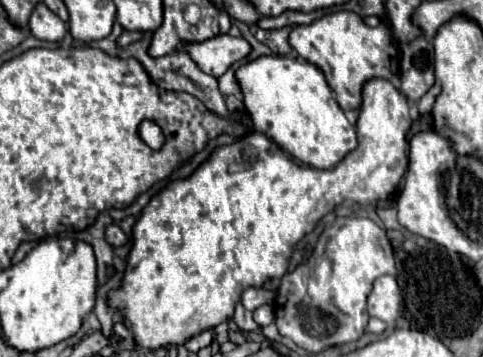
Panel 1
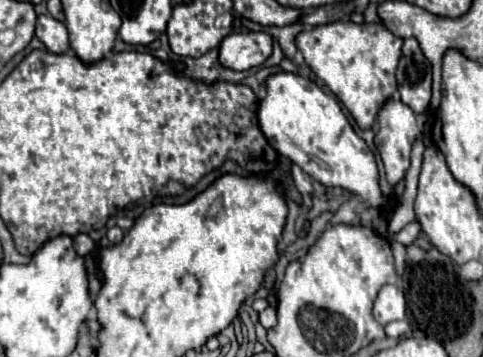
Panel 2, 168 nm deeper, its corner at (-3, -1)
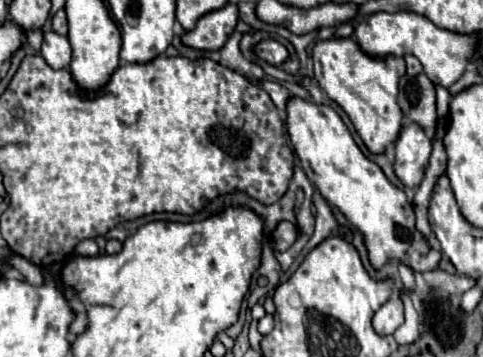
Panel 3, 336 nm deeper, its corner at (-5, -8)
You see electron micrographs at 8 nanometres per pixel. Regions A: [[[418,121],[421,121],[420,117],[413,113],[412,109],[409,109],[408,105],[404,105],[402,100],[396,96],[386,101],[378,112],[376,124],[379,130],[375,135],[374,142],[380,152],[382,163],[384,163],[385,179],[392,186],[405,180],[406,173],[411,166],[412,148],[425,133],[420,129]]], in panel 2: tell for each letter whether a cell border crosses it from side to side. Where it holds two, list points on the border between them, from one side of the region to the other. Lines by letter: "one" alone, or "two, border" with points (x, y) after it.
A: one

